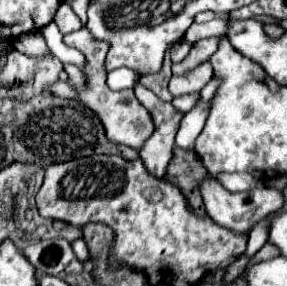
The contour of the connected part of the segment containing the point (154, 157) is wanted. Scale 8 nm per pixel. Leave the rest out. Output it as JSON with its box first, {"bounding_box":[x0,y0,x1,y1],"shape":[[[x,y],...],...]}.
{"bounding_box":[135,83,183,179],"shape":[[[141,83],[135,87],[137,99],[143,103],[143,107],[151,113],[155,131],[153,135],[145,141],[141,149],[141,159],[149,173],[157,175],[159,179],[165,177],[165,167],[171,159],[171,151],[175,147],[175,133],[179,129],[179,123],[183,119],[183,113],[177,111],[171,103],[161,101],[155,93],[145,89]]]}

